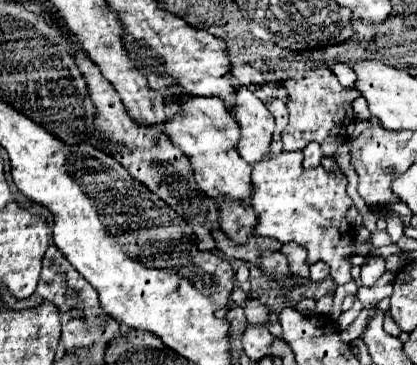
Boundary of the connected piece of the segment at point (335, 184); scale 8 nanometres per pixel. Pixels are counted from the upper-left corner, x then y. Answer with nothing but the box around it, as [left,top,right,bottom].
[250,150,354,284]

